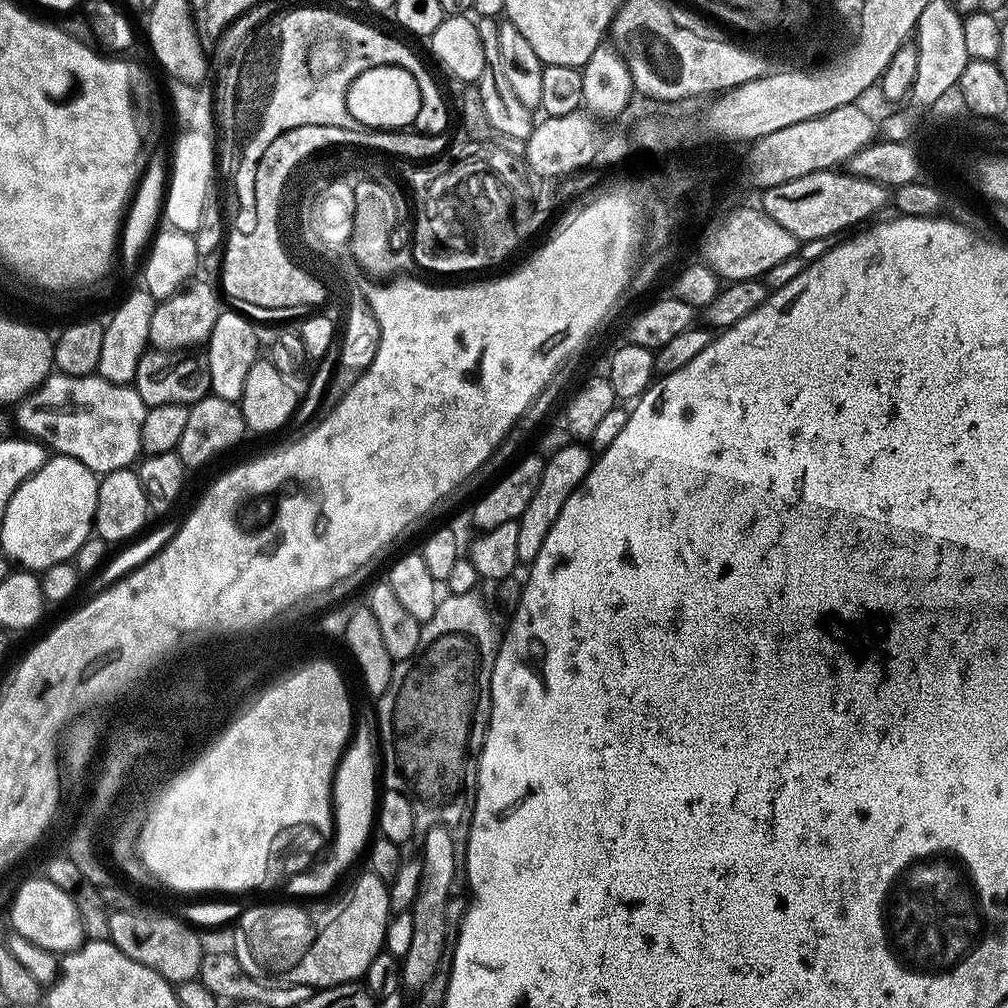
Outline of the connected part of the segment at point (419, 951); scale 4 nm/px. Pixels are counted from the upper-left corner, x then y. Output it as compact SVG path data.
M432 828L423 835L424 856L420 860L422 878L418 886L416 901L412 903L411 914L414 922L414 935L410 941L410 950L402 957L402 984L412 994L418 994L434 978L440 961L445 959L444 943L449 943L450 925L446 910L450 903L448 891L452 888L452 879L456 876L456 844L452 841L453 833L447 828Z

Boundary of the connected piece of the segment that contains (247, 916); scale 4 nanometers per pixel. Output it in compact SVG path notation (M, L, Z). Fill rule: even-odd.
M274 902L274 904L260 904L257 908L245 907L235 921L235 929L243 934L249 959L252 959L250 973L256 980L267 981L271 978L276 982L287 982L310 952L310 922L306 922L306 906L298 910L298 902Z

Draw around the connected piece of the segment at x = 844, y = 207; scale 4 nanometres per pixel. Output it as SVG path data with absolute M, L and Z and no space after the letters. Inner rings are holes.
M836 170L802 174L802 178L763 189L762 210L770 219L778 222L782 230L790 230L790 234L794 234L800 242L832 236L859 220L871 221L871 216L884 204L885 189L863 176L853 176L847 171L832 171Z

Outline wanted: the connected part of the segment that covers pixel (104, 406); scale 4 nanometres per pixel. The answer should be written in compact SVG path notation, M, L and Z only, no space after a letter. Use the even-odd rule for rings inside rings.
M50 374L35 392L25 396L15 405L14 420L19 429L25 428L28 431L25 433L31 434L53 453L74 458L82 462L82 466L86 466L91 472L103 474L119 468L132 468L137 463L141 455L142 418L146 418L147 413L148 409L145 408L142 398L138 398L135 387L103 380L98 374L91 376Z

